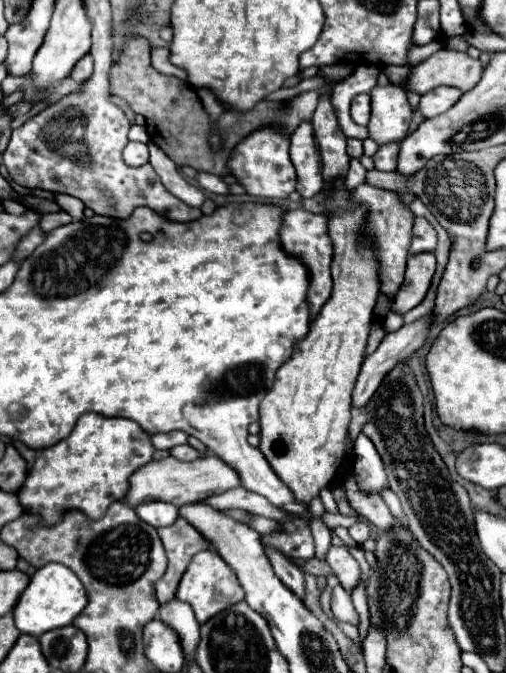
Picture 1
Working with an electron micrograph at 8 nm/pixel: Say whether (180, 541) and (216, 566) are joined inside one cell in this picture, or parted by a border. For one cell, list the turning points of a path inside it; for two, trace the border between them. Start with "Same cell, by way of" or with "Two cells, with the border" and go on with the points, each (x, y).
Two cells, with the border (175, 598), (180, 579), (186, 572), (192, 557), (200, 551), (209, 549)

